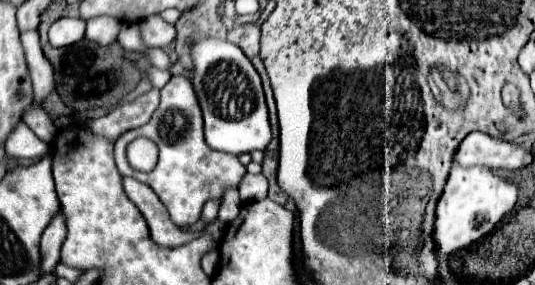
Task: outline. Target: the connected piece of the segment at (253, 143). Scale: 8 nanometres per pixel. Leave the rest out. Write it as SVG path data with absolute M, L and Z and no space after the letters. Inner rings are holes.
M200 40L192 46L194 60L194 90L204 114L206 144L212 150L228 154L244 154L252 150L264 150L272 140L272 128L268 120L268 106L258 72L244 52L228 40ZM228 82L230 86L224 86ZM214 86L214 90L208 90Z

